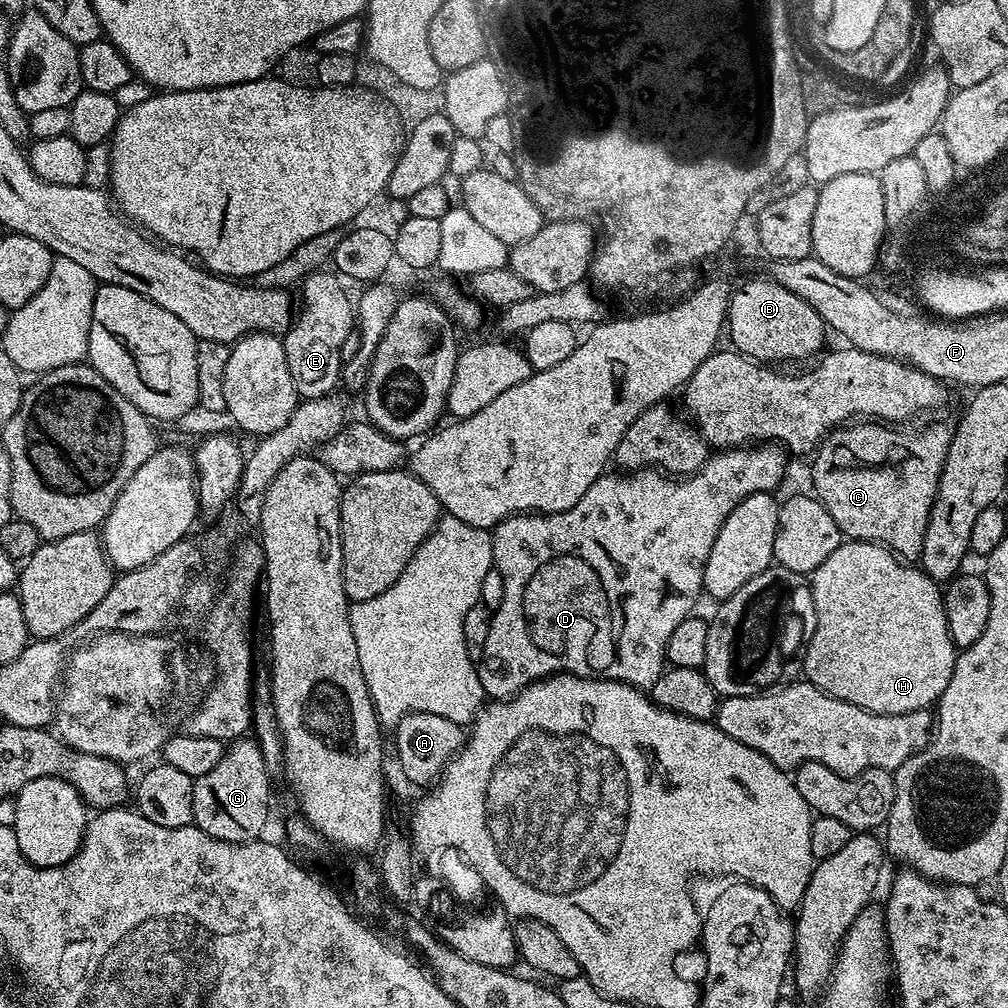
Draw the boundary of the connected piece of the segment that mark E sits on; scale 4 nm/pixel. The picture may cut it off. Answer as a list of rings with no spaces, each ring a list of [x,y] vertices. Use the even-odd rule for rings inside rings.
[[[315,270],[302,281],[304,309],[299,309],[292,327],[283,333],[286,366],[294,378],[297,397],[317,400],[335,393],[342,380],[342,342],[354,329],[354,304],[344,293],[341,277],[332,270]]]

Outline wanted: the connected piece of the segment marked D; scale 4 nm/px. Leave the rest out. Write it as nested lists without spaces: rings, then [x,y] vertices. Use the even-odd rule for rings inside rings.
[[[760,442],[755,446],[741,446],[738,448],[730,448],[727,450],[717,451],[715,454],[709,455],[707,462],[693,472],[690,476],[683,478],[669,478],[663,471],[655,468],[641,468],[633,471],[631,474],[620,474],[624,476],[611,476],[605,474],[597,478],[594,486],[590,486],[590,490],[586,490],[586,494],[582,494],[582,498],[578,498],[578,502],[574,502],[574,506],[570,506],[570,510],[562,510],[561,512],[549,512],[547,514],[521,514],[519,516],[507,516],[501,524],[497,524],[491,529],[492,533],[492,562],[498,570],[498,574],[502,574],[502,602],[495,608],[490,622],[490,634],[486,638],[486,646],[482,650],[482,658],[478,661],[478,671],[480,681],[484,687],[485,697],[491,698],[496,702],[503,702],[517,696],[527,684],[533,684],[536,680],[545,680],[548,676],[558,676],[567,674],[569,676],[588,676],[591,680],[621,680],[623,684],[629,684],[641,690],[650,690],[654,686],[654,682],[658,682],[658,678],[666,670],[666,657],[668,655],[668,643],[670,642],[670,634],[674,634],[674,629],[678,627],[678,622],[682,622],[687,616],[693,615],[696,599],[702,596],[704,592],[704,571],[706,570],[706,562],[710,558],[710,546],[714,546],[714,538],[718,538],[718,530],[722,530],[722,522],[726,522],[726,518],[730,518],[730,510],[734,510],[734,506],[738,506],[738,502],[742,502],[750,494],[758,494],[759,492],[777,491],[776,487],[784,480],[784,456],[786,452],[783,447],[777,446],[772,442]]]

